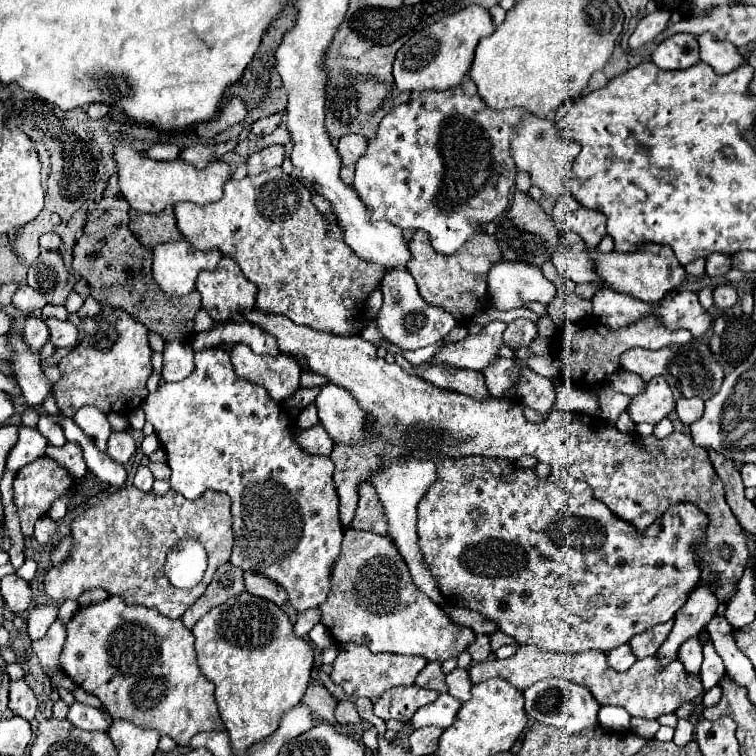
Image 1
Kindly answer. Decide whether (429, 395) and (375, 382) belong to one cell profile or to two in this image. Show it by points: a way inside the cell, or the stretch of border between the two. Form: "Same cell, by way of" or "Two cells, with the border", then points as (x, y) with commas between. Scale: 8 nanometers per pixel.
Same cell, by way of (402, 402)

